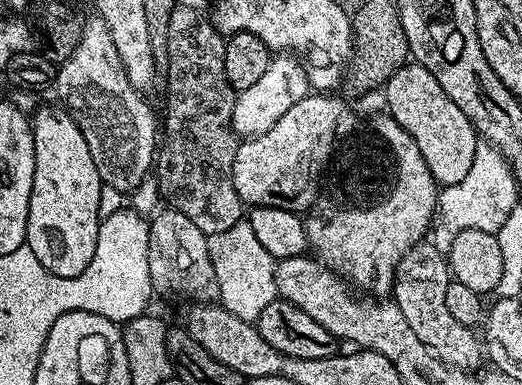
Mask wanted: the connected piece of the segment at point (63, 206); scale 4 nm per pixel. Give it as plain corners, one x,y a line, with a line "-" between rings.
44,105
37,111
36,117
31,118
32,123
32,138
36,144
36,162
34,163
34,187
30,195
30,211
28,212
28,239
26,242
27,248
34,251
34,255
42,263
42,267
46,267
54,275
59,277
76,277
82,270
88,266
90,259
94,259
94,251
96,244
100,238
100,222
102,220
102,212
100,213
100,200
104,197
104,189
106,190
105,182
102,180
100,166
97,165
94,155
90,151
90,147
84,138
84,132
81,131
79,125
76,124
75,116
67,108
51,109
50,106

